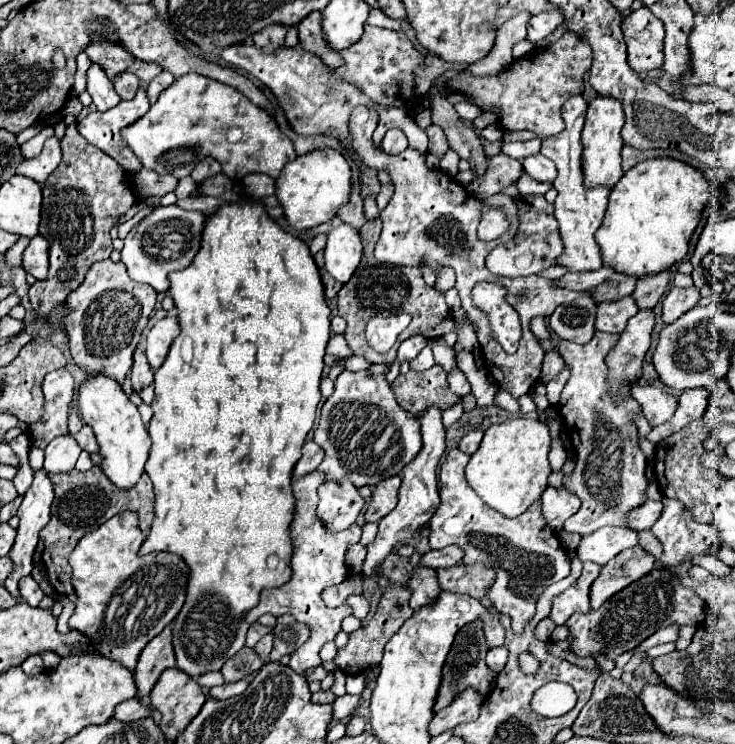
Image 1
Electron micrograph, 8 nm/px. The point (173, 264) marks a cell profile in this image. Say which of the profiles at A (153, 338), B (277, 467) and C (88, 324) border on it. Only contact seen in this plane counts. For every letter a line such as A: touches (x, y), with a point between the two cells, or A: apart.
A: apart
B: touches (193, 258)
C: touches (137, 281)

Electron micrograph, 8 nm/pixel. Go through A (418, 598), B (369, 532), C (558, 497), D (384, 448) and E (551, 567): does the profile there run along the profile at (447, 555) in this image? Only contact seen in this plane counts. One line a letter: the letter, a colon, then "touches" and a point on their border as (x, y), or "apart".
A: touches (428, 567)
B: apart
C: apart
D: apart
E: touches (450, 545)

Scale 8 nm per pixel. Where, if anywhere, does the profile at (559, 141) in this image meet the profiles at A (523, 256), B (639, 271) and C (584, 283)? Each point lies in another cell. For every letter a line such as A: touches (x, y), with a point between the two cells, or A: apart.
A: touches (559, 233)
B: touches (599, 227)
C: touches (586, 271)

